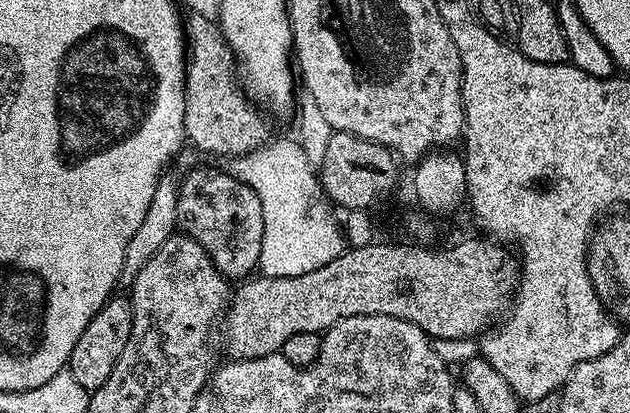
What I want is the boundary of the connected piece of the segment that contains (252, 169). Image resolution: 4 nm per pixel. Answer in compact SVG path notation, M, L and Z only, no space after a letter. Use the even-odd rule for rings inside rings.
M297 140L291 142L268 141L258 150L248 154L240 154L230 159L229 172L249 188L257 192L261 200L261 212L263 213L263 239L261 240L261 256L258 269L268 278L277 276L297 276L305 272L313 272L313 268L321 268L329 264L342 254L345 249L345 235L340 219L335 219L336 211L329 201L322 183L319 182L317 168L301 148Z

